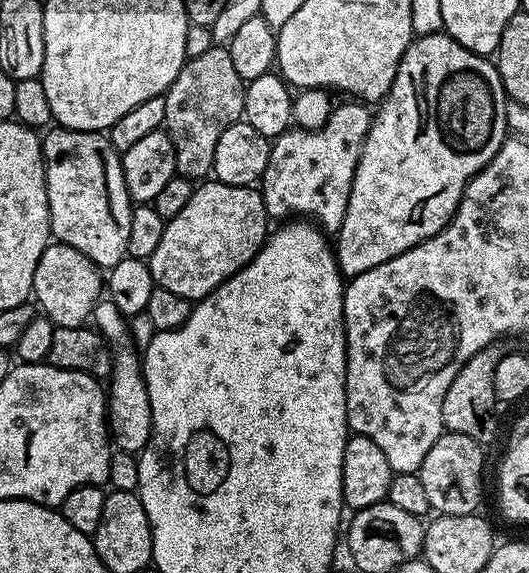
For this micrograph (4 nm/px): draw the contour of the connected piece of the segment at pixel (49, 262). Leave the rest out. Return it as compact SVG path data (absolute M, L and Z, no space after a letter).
M52 242L47 246L36 266L32 296L37 307L55 326L60 328L83 327L91 319L91 312L103 292L103 273L80 250L57 242Z

